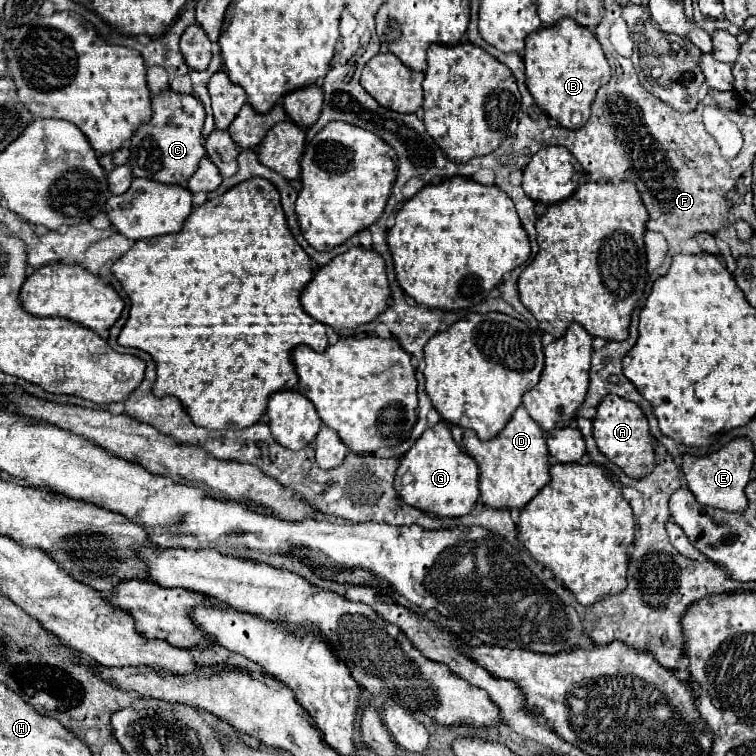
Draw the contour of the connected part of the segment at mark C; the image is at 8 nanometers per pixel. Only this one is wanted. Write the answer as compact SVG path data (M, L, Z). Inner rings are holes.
M165 90L151 96L153 116L141 124L129 140L129 168L133 176L149 178L163 184L185 184L187 178L197 170L199 160L205 156L203 148L203 120L205 108L199 98Z

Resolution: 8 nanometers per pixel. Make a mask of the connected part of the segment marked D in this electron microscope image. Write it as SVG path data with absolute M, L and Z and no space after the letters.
M519 406L505 428L491 440L479 440L475 432L463 432L465 452L479 464L479 488L485 506L491 508L523 508L549 482L549 452L543 430Z

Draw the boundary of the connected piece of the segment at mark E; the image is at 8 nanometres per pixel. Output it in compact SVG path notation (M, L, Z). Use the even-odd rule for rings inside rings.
M735 438L729 444L725 444L721 450L707 454L707 456L701 456L701 458L683 454L681 470L685 474L689 490L693 492L693 496L699 504L721 508L721 510L743 510L749 504L743 490L749 482L753 460L755 460L755 452L753 452L751 440L749 438Z

